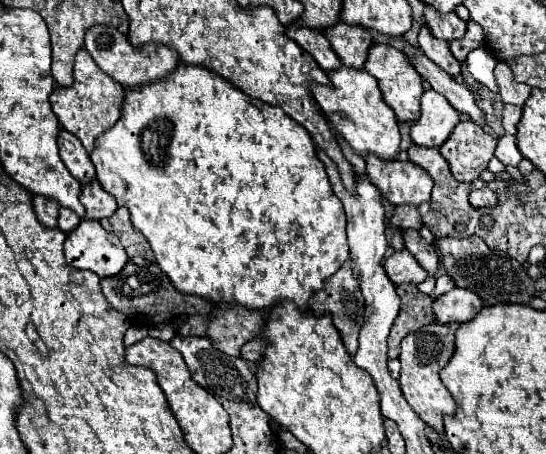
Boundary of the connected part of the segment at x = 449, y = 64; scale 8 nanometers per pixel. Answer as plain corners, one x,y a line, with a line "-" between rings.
422,25
422,29
420,29
418,45
420,45
420,51
428,59
432,59
440,69
444,69
446,73
450,73
450,77
458,77
460,75
460,63
452,57
450,49
448,49
448,43
442,41
442,39
432,37
426,25

